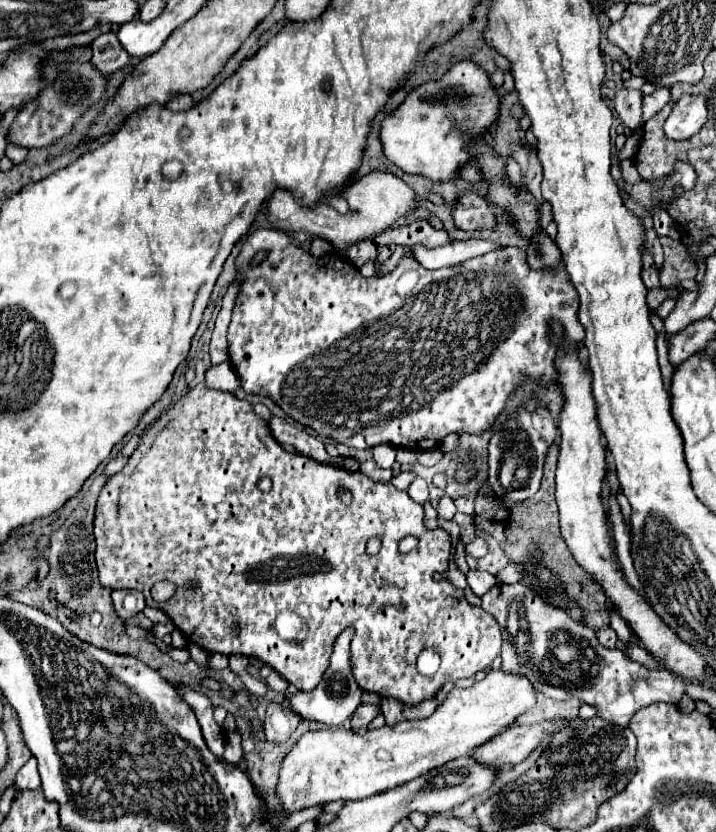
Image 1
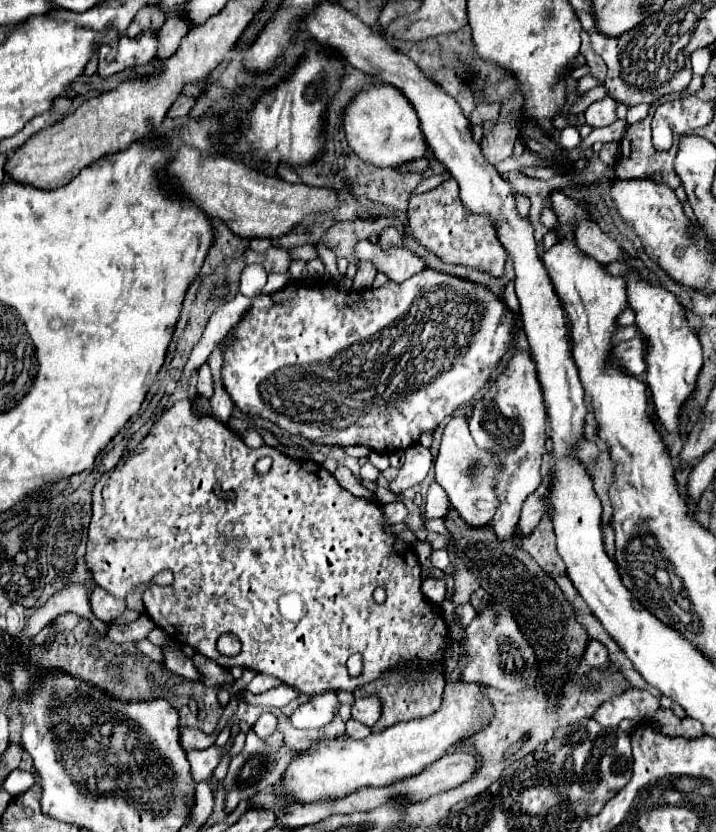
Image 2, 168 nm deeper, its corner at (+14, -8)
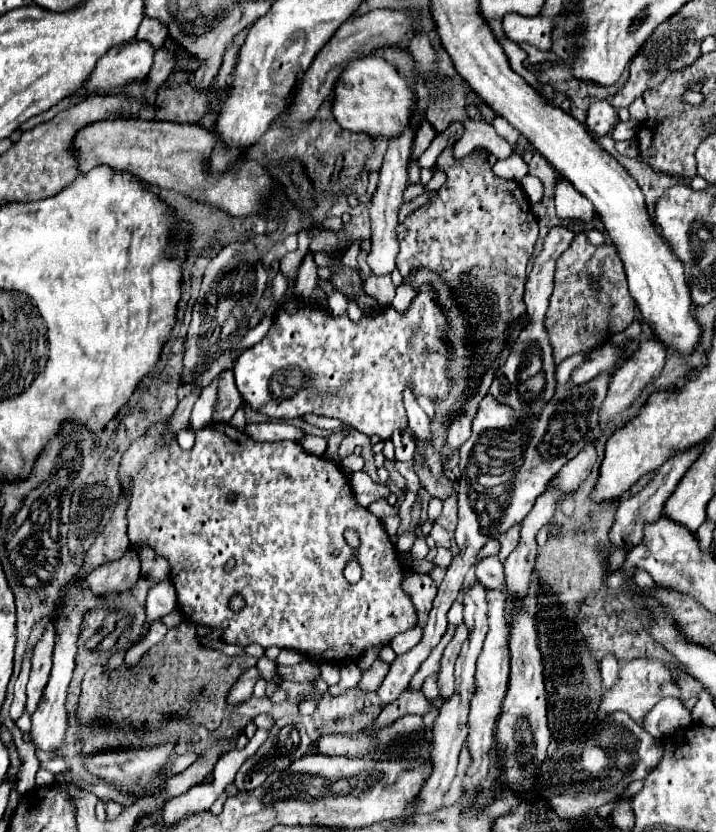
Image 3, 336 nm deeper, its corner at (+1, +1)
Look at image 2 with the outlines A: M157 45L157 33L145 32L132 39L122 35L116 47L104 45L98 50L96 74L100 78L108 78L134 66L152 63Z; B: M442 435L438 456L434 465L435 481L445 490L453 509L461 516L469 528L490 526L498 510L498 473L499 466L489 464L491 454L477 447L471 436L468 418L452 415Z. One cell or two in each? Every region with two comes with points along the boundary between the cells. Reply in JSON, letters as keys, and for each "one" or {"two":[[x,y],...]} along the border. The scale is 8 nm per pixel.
{"A":"one","B":"one"}

